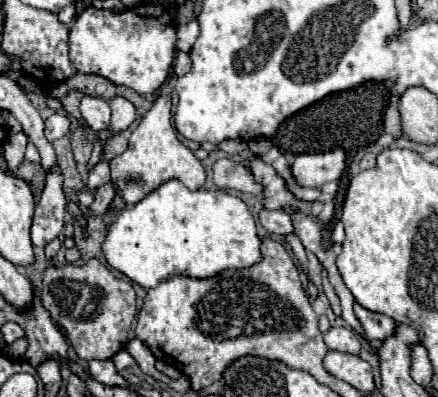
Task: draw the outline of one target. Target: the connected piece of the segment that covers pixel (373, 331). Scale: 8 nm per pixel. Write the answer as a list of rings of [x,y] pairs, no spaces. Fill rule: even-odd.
[[[354,302],[354,314],[360,320],[360,324],[362,324],[368,340],[380,340],[380,342],[384,342],[386,338],[390,338],[390,336],[396,334],[396,322],[390,316],[386,316],[386,314],[370,312],[364,306],[360,306],[358,302]]]

